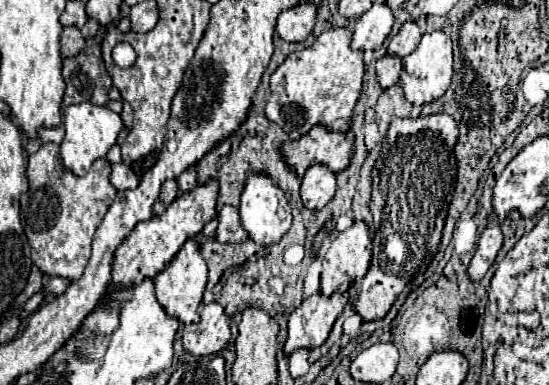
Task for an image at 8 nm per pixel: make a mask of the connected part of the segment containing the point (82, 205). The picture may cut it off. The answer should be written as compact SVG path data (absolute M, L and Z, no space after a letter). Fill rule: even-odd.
M43 144L29 156L29 190L21 196L21 224L31 244L31 258L43 274L59 276L69 282L81 278L91 256L93 234L103 222L113 198L117 198L109 176L111 162L107 158L93 162L85 176L75 176L63 166L57 144Z

